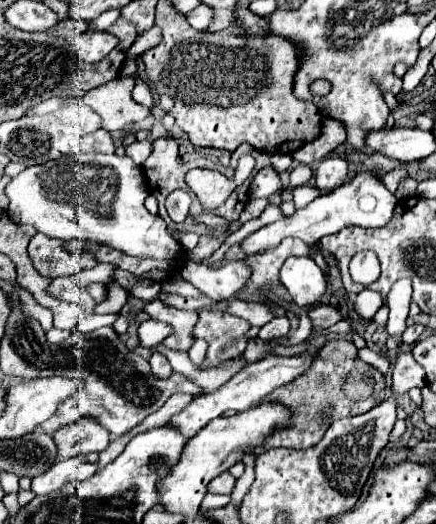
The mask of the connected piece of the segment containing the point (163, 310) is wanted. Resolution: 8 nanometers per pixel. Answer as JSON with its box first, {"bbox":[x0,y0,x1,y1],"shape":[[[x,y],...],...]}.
{"bbox":[143,299,197,351],"shape":[[[153,299],[143,309],[151,319],[169,323],[173,327],[173,335],[169,335],[163,344],[169,349],[189,351],[193,345],[193,325],[197,321],[197,311],[183,311],[171,305],[165,305],[161,299]]]}

